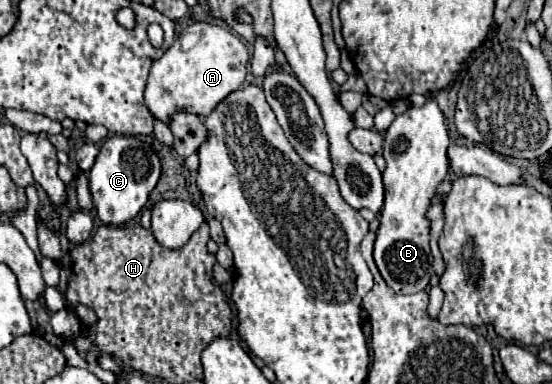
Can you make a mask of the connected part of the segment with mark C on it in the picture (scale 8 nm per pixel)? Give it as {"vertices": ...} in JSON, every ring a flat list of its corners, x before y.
{"vertices":[[124,135,108,137,102,143,96,163,92,165,88,175,92,203,96,207,100,221,104,225,124,225,130,219,134,219,148,203,148,195,156,187,158,179,160,179,160,161,156,153,150,149,150,145,138,141,136,137]]}

